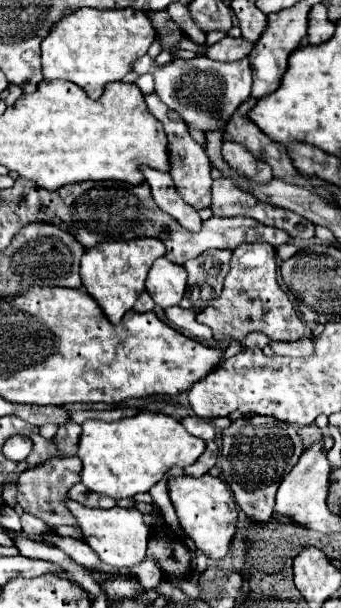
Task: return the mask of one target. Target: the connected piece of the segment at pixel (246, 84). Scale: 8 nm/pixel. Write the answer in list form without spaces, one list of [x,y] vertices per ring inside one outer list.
[[[145,54],[137,58],[137,62],[133,62],[131,72],[135,72],[137,76],[145,72],[155,74],[157,96],[169,108],[173,108],[187,124],[203,132],[221,128],[227,122],[227,118],[237,110],[237,106],[249,98],[253,86],[249,58],[237,62],[215,62],[207,56],[197,56],[193,60],[177,60],[165,66],[155,66],[153,58]]]

